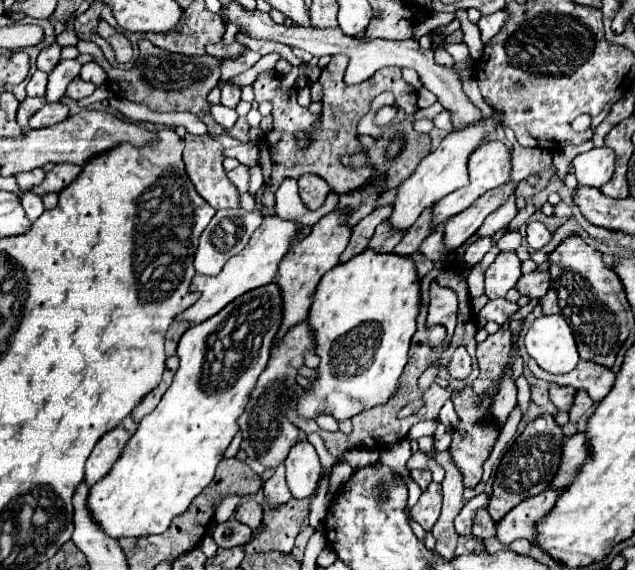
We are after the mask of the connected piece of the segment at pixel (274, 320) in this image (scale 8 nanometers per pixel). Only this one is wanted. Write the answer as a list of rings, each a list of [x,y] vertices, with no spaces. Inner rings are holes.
[[[272,282],[238,296],[214,318],[194,324],[184,332],[176,350],[180,368],[176,370],[172,386],[162,396],[160,404],[140,420],[136,434],[128,440],[122,456],[116,460],[108,476],[90,488],[88,508],[110,538],[164,532],[172,518],[186,512],[190,502],[214,480],[218,462],[224,458],[228,444],[240,430],[236,420],[244,414],[258,376],[268,364],[270,348],[282,326],[282,314],[282,290]]]

